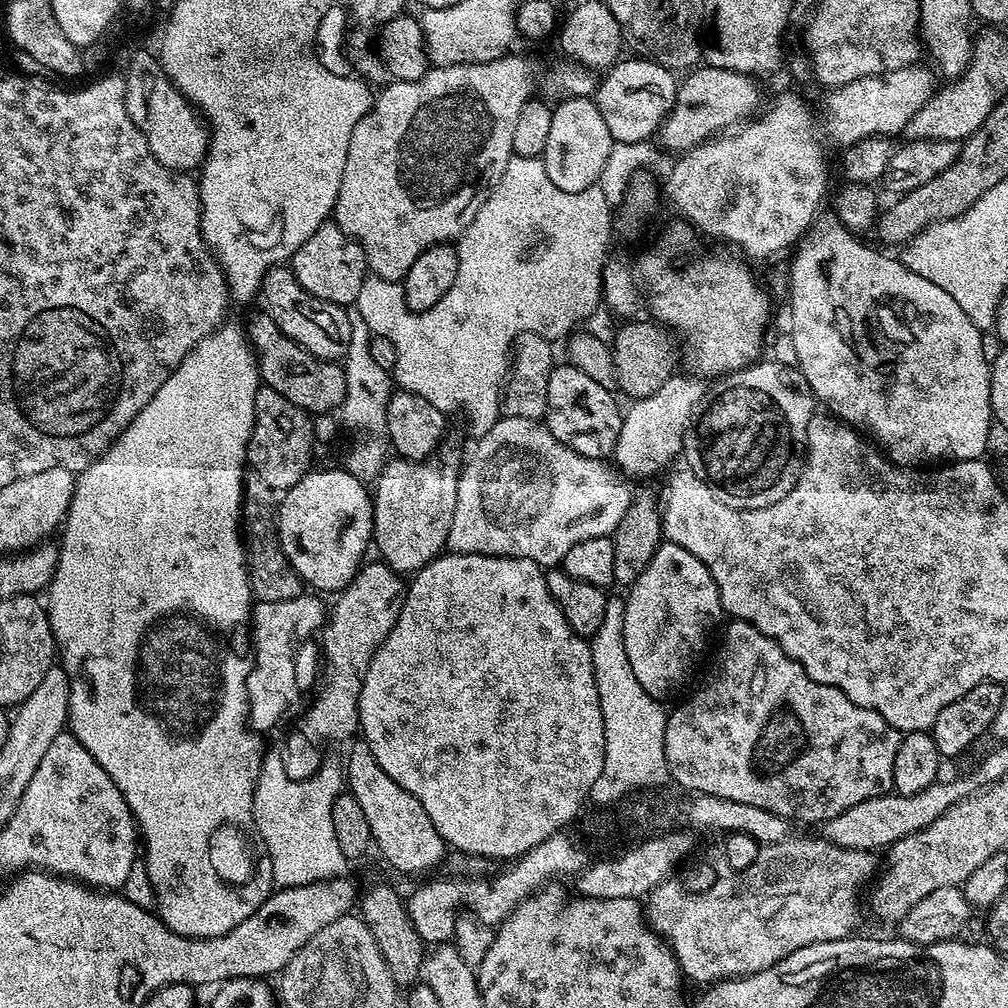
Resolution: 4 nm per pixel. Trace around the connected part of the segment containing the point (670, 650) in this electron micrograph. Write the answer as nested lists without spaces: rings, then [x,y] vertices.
[[[661,543],[645,572],[627,589],[624,602],[626,654],[642,690],[659,701],[670,695],[691,674],[720,616],[720,595],[710,570],[690,550]]]

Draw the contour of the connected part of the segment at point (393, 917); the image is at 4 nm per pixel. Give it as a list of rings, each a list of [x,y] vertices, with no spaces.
[[[376,884],[373,888],[363,889],[362,895],[358,900],[358,915],[360,919],[366,922],[366,926],[371,928],[374,934],[374,942],[378,942],[378,950],[382,954],[382,958],[387,962],[390,974],[394,978],[397,986],[412,986],[417,983],[418,977],[421,975],[422,965],[426,960],[426,942],[418,934],[418,930],[414,926],[412,916],[408,913],[408,906],[405,897],[399,896],[394,889],[388,884]]]

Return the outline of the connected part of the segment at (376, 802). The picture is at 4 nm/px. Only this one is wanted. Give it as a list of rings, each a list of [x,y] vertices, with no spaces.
[[[362,738],[352,746],[348,752],[348,764],[346,760],[346,788],[354,798],[358,798],[358,806],[362,806],[362,811],[366,813],[375,851],[380,851],[388,859],[394,871],[405,872],[408,876],[416,876],[438,866],[440,868],[445,863],[446,845],[438,830],[434,830],[430,814],[422,810],[422,802],[418,802],[410,790],[402,790],[402,786],[398,786],[398,782],[394,782],[382,766],[378,766],[374,750],[370,750]]]

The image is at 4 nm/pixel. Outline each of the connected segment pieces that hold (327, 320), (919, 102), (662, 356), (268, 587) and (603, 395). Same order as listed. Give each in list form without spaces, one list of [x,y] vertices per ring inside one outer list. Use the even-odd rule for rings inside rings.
[[[288,266],[271,268],[265,274],[260,296],[268,299],[267,314],[278,326],[278,330],[286,334],[286,338],[298,342],[298,346],[310,350],[310,354],[318,358],[343,361],[351,338],[347,307],[314,298],[314,294],[302,290],[302,286],[298,286],[298,278],[294,278],[292,269]]]
[[[909,66],[899,68],[893,72],[888,72],[884,76],[867,76],[861,80],[855,80],[849,84],[844,84],[841,88],[833,88],[827,93],[824,100],[824,132],[828,135],[828,140],[832,144],[847,146],[858,142],[864,136],[887,136],[889,138],[903,133],[906,122],[922,110],[922,106],[929,100],[934,91],[932,85],[931,67],[920,68],[921,66]]]
[[[651,318],[645,320],[633,319],[624,322],[616,332],[616,337],[611,337],[610,347],[614,358],[616,371],[616,388],[628,395],[629,401],[650,398],[677,371],[678,352],[672,349],[673,337],[669,329],[659,325]],[[632,323],[633,324],[628,324]],[[672,339],[672,340],[671,340]]]
[[[252,469],[244,474],[244,507],[242,514],[245,523],[250,523],[248,533],[249,584],[252,595],[258,602],[286,602],[292,601],[305,593],[306,586],[297,574],[296,568],[286,558],[280,546],[277,534],[276,513],[278,498],[273,489],[267,485],[258,472]]]
[[[557,363],[550,374],[550,386],[546,386],[548,415],[546,423],[550,434],[562,446],[570,446],[586,458],[604,460],[611,457],[616,450],[618,434],[622,430],[622,408],[616,405],[613,393],[606,386],[598,386],[594,378],[582,374],[572,364]]]

